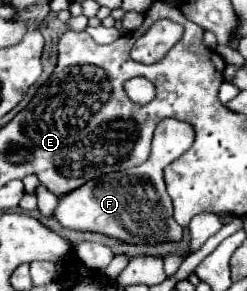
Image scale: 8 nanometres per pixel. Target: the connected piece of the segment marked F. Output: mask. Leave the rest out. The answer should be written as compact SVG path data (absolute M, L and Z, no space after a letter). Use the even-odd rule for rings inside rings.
M163 119L155 129L151 155L147 163L135 169L109 173L105 175L105 181L93 179L77 187L77 191L65 193L65 197L59 197L59 205L55 209L57 221L69 229L97 231L127 243L179 241L183 229L173 219L173 205L171 197L165 191L163 169L179 155L183 155L185 149L191 147L193 139L195 133L189 127L189 123L183 123L179 119Z

